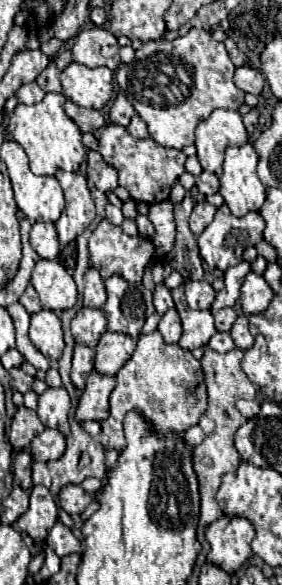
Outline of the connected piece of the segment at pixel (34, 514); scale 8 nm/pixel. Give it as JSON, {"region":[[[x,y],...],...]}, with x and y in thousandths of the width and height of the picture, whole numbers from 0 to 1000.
{"region":[[[124,829],[110,839],[103,870],[60,887],[60,901],[110,915],[117,925],[160,921],[167,908],[202,891],[202,863],[167,832]]]}

